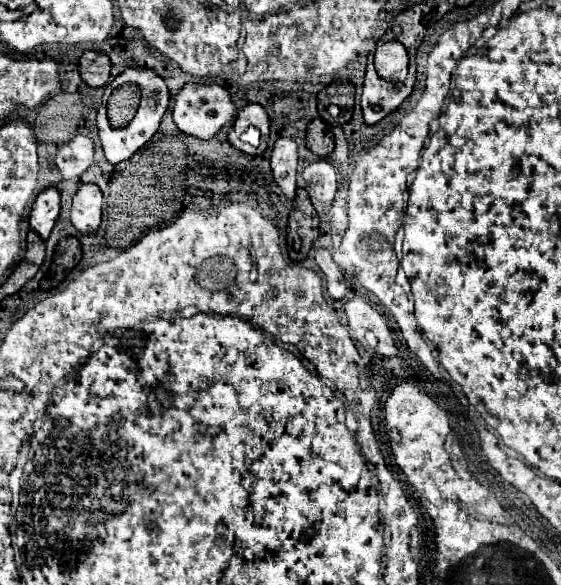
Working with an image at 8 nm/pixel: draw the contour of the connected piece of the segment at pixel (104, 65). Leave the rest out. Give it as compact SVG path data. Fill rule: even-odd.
M85 50L79 60L79 72L89 86L105 86L111 76L111 60L99 50Z

